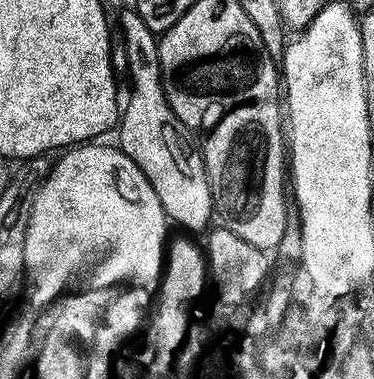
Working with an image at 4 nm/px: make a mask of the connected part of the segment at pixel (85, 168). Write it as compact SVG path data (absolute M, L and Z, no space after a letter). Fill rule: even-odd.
M112 145L112 147L97 148L95 159L71 159L68 163L63 163L60 167L53 168L51 175L44 178L43 186L39 188L35 204L31 210L31 216L29 217L29 233L25 237L25 265L27 266L29 299L31 295L32 301L39 306L39 309L46 309L72 293L109 291L131 284L144 289L154 288L154 283L156 286L162 280L165 270L165 248L169 243L169 234L167 235L169 220L165 209L162 208L160 198L154 192L153 185L146 179L145 173L118 146Z

